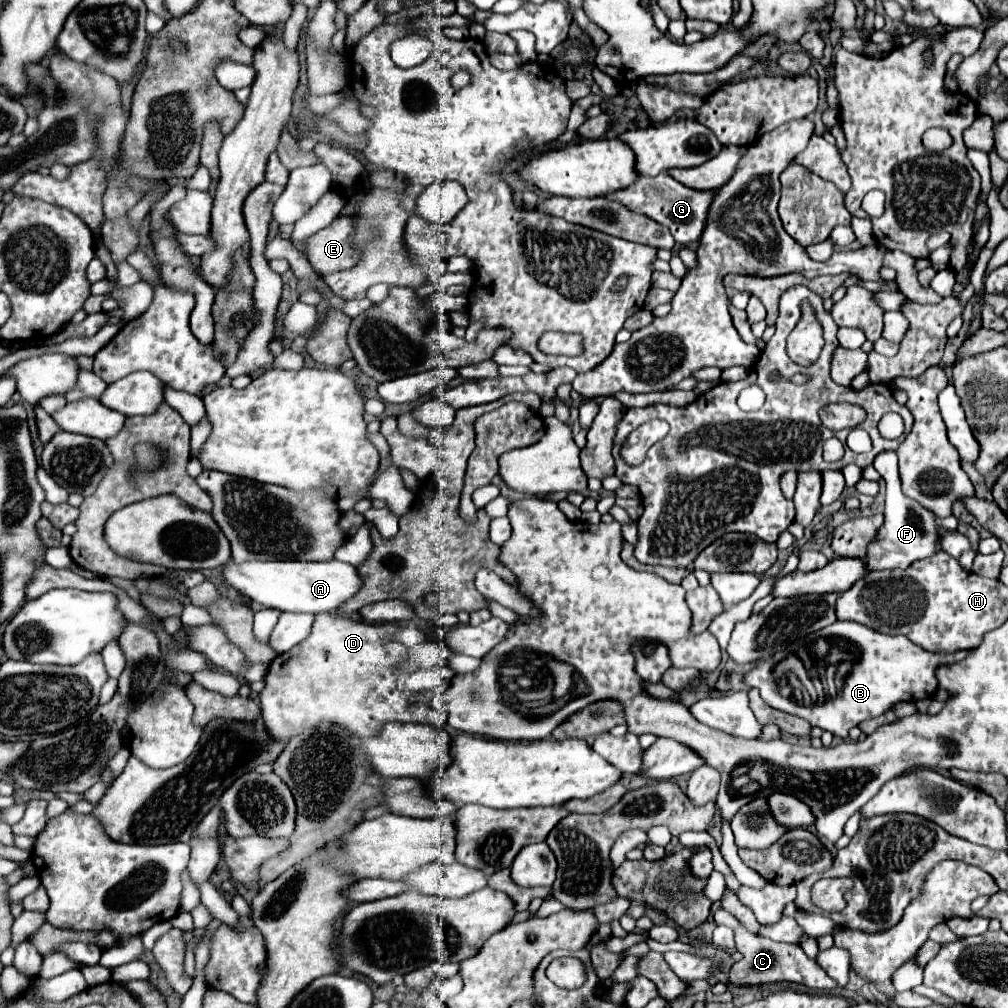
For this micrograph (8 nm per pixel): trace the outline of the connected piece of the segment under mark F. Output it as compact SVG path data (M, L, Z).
M884 450L876 456L874 468L882 474L886 480L886 520L882 528L878 530L878 536L868 544L868 554L866 564L870 564L870 570L892 570L892 568L908 568L914 560L926 558L936 554L940 548L936 546L936 528L938 524L948 530L956 530L958 527L958 518L936 518L930 510L920 506L916 500L910 500L902 494L901 479L898 476L898 458L894 450Z

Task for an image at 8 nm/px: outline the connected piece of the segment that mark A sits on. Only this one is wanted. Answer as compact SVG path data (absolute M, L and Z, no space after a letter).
M336 558L328 562L248 560L242 564L234 564L232 560L228 560L222 568L222 578L236 592L240 592L252 602L262 604L264 608L274 608L280 612L310 612L310 614L334 612L342 602L354 596L362 586L358 570L352 564L340 562Z

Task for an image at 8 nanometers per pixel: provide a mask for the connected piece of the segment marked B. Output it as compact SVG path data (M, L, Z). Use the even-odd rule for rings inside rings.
M836 622L828 628L820 630L820 638L844 638L844 646L848 652L852 652L854 660L850 662L848 670L842 670L842 680L834 682L834 690L822 690L822 696L814 688L812 680L808 678L800 658L796 654L788 654L782 660L776 662L775 659L760 660L755 663L754 668L746 674L744 682L752 688L758 688L762 699L782 712L806 718L814 726L820 726L834 736L846 738L848 730L858 726L860 722L868 718L882 716L888 712L894 704L898 702L916 702L932 696L938 688L936 680L936 666L940 662L958 662L968 656L966 652L954 652L954 654L934 654L924 648L918 648L918 644L910 642L906 636L888 636L874 632L872 628L866 628L864 624L854 624L854 622ZM782 688L788 688L788 696L780 694Z

